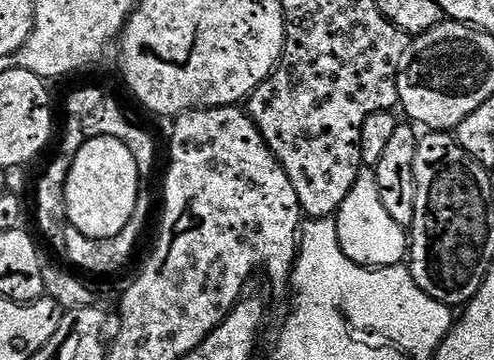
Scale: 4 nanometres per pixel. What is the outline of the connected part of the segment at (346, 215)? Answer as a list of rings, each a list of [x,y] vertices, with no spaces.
[[[362,166],[351,193],[347,195],[336,213],[335,222],[339,233],[340,249],[356,264],[372,268],[396,267],[406,260],[409,253],[408,232],[384,207],[374,168]]]

